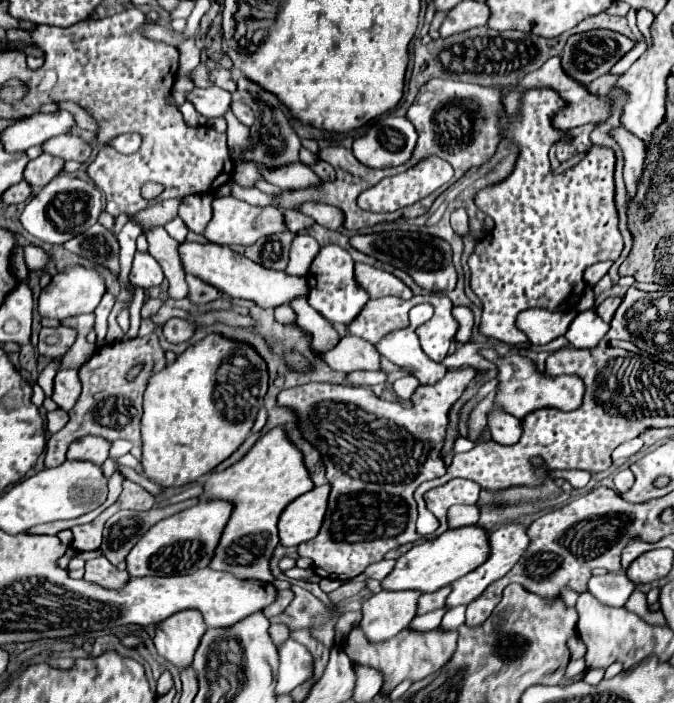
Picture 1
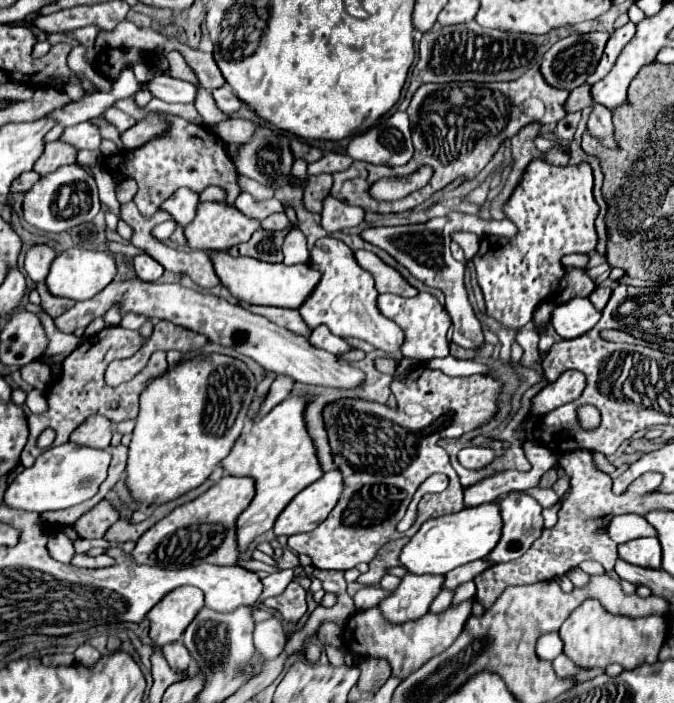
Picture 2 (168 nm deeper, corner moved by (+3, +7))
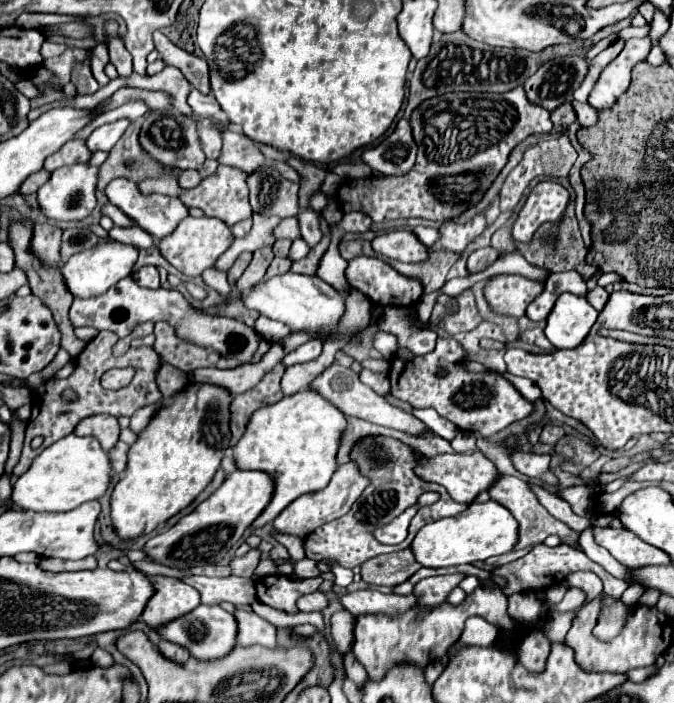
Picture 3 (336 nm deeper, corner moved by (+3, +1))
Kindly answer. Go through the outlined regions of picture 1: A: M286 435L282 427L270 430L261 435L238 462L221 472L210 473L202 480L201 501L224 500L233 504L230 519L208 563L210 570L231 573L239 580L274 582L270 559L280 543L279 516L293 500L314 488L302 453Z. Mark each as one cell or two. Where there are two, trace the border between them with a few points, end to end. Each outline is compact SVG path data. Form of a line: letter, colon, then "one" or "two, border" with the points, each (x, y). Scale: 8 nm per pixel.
A: one

